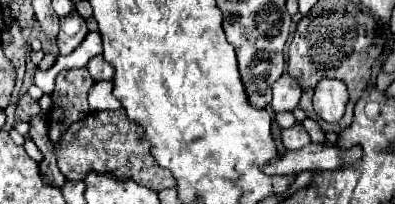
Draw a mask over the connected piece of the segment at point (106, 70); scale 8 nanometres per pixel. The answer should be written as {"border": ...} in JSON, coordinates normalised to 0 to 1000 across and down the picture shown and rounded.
{"border":[[[261,275],[230,284],[225,314],[220,314],[220,343],[230,353],[230,382],[235,382],[241,402],[246,402],[246,392],[281,392],[286,363],[291,363],[286,324],[281,324],[276,304],[266,304]]]}

